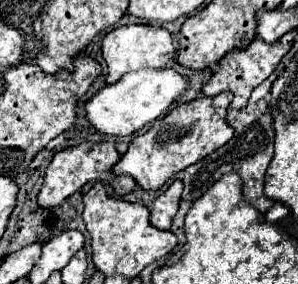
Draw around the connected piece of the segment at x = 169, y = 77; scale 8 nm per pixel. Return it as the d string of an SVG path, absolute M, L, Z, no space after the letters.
M163 68L163 70L137 70L125 74L119 82L105 86L99 90L87 104L87 120L105 134L111 136L129 136L149 122L163 116L173 102L183 96L183 92L189 88L189 78L179 74L175 68Z

